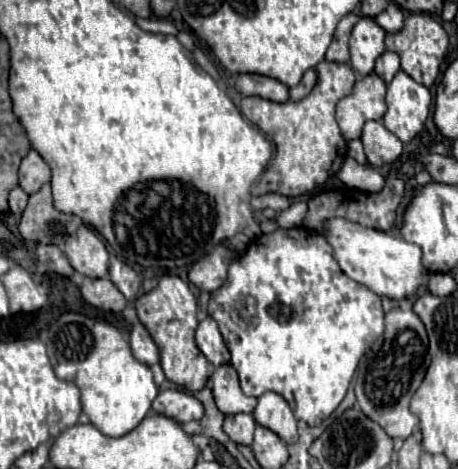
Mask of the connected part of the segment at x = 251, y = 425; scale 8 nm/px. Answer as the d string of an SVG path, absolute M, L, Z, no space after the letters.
M234 414L234 416L226 416L224 420L224 432L228 434L228 438L242 446L252 444L254 428L256 428L256 422L252 414Z

